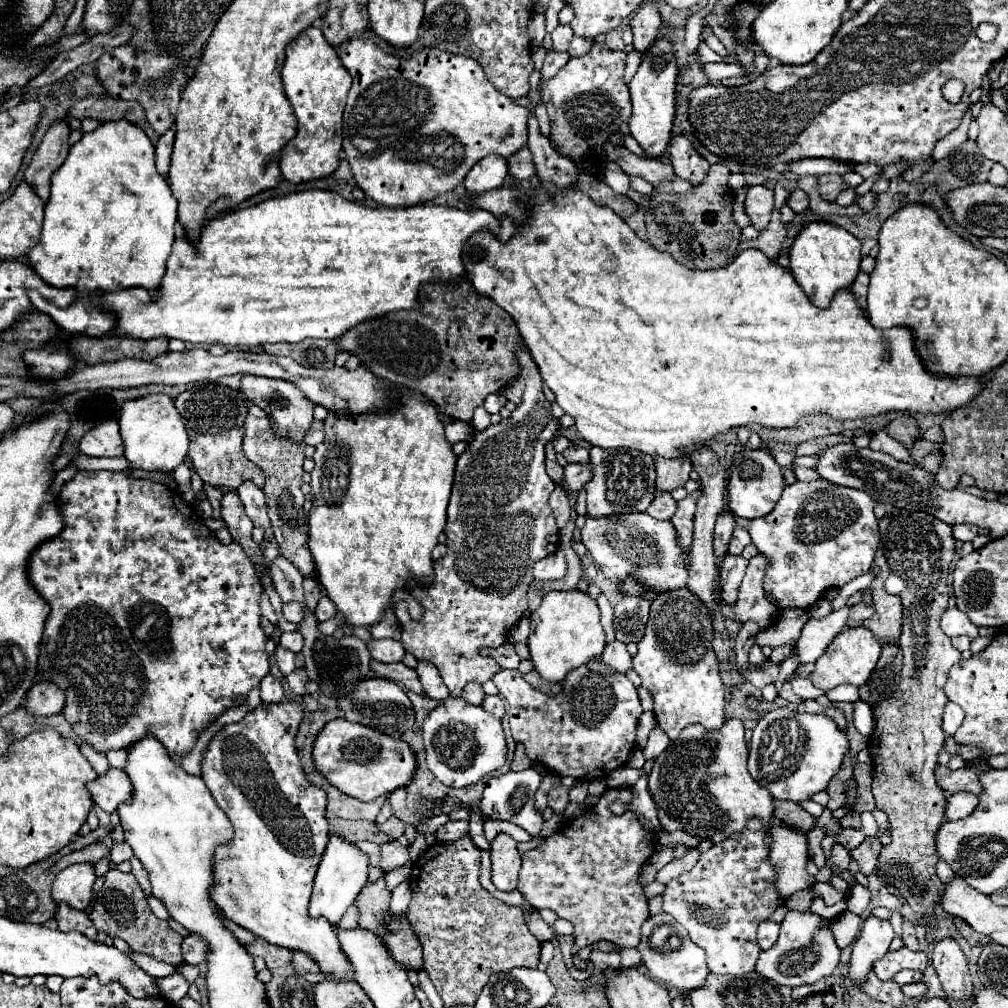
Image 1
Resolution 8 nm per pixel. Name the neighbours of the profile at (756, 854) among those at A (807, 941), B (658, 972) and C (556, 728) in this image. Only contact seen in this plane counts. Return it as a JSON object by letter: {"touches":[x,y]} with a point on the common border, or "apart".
{"A":{"touches":[756,960]},"B":{"touches":[700,947]},"C":"apart"}

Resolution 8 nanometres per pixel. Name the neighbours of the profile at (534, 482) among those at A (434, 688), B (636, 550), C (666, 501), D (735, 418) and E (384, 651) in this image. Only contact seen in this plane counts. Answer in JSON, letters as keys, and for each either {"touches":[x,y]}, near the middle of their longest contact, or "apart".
{"A":{"touches":[439,673]},"B":"apart","C":"apart","D":{"touches":[534,363]},"E":{"touches":[402,647]}}

